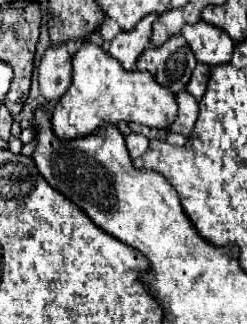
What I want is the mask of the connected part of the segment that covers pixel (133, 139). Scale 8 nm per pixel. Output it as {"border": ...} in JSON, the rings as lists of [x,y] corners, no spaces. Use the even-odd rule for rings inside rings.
{"border":[[[131,132],[125,140],[127,140],[127,148],[129,148],[129,154],[131,154],[133,160],[139,158],[147,150],[147,146],[149,146],[149,140],[145,136],[141,136],[141,134],[133,134]]]}

